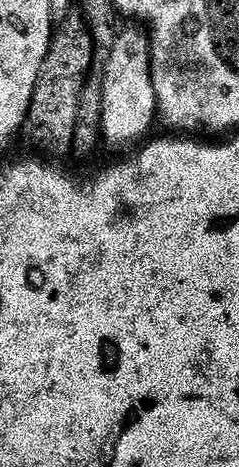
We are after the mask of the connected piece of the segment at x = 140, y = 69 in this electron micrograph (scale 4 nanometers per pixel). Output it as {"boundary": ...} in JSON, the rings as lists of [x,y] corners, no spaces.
{"boundary":[[[138,26],[128,27],[129,29],[124,28],[118,32],[112,51],[105,59],[107,65],[102,76],[102,140],[113,149],[134,148],[140,144],[158,116],[157,96],[150,67],[150,36]]]}

